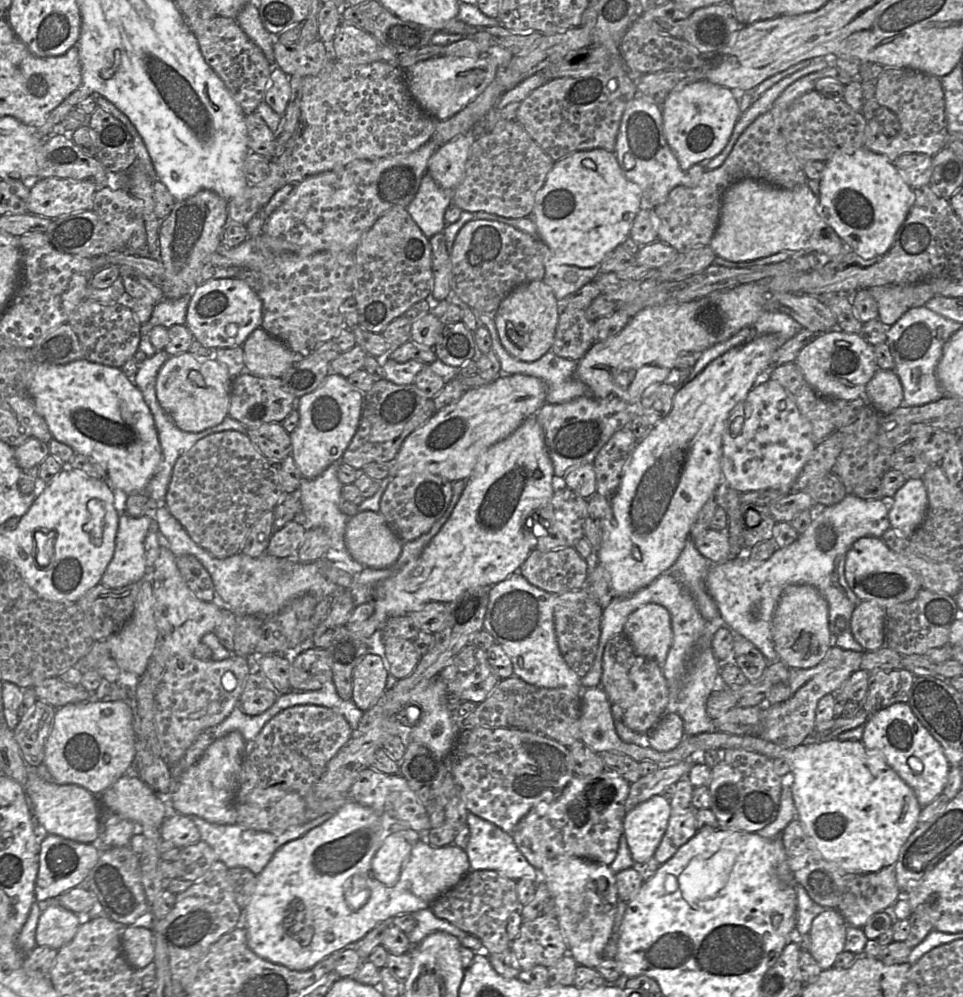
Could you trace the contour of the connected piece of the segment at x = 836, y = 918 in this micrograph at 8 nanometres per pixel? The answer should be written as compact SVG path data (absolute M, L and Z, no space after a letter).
M826 909L814 918L809 952L821 969L833 967L837 956L845 950L848 926L837 909Z

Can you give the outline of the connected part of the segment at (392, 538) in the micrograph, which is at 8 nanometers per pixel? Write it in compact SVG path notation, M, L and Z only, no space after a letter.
M365 511L349 518L345 543L355 561L367 568L384 569L397 562L404 542L380 513Z

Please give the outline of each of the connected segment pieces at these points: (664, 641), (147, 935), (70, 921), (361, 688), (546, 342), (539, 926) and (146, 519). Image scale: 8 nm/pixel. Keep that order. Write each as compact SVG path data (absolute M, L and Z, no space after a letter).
M646 604L629 615L623 634L637 655L661 666L672 642L670 614L661 605Z
M128 926L122 930L122 949L129 965L142 969L154 960L154 933L146 926Z
M56 902L39 904L42 911L36 928L36 945L59 950L74 938L82 917Z
M366 654L353 672L352 700L362 711L377 704L386 692L389 672L385 659L377 654Z
M543 280L516 287L503 299L494 315L501 344L518 360L534 362L540 359L551 350L561 311L561 303Z
M544 914L522 922L519 935L510 943L510 949L522 970L537 965L549 968L568 953L558 918Z
M125 511L120 513L115 551L101 578L102 585L121 588L144 578L144 540L152 528L151 516L132 517Z

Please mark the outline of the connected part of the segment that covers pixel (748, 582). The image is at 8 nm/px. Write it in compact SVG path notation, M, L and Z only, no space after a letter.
M849 492L835 505L817 506L816 515L808 528L792 544L776 549L768 559L751 560L745 553L713 564L708 570L706 586L716 603L720 623L753 643L767 661L780 661L771 632L779 598L790 585L809 585L826 600L829 630L830 633L835 632L836 619L841 616L850 621L853 610L860 602L845 579L846 553L859 538L881 538L891 527L888 513L889 501L864 500Z

